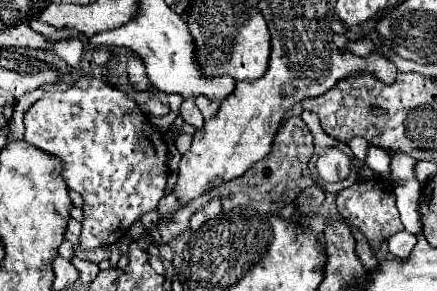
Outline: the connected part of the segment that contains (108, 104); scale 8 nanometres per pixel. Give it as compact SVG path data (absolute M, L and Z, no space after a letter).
M85 76L77 80L67 92L47 92L37 100L25 114L25 140L35 148L57 156L63 164L63 180L69 188L75 188L83 196L83 230L79 236L79 246L83 250L93 250L99 246L115 244L141 214L151 212L163 198L167 184L167 146L147 116L137 108L129 94L111 88L109 84Z

